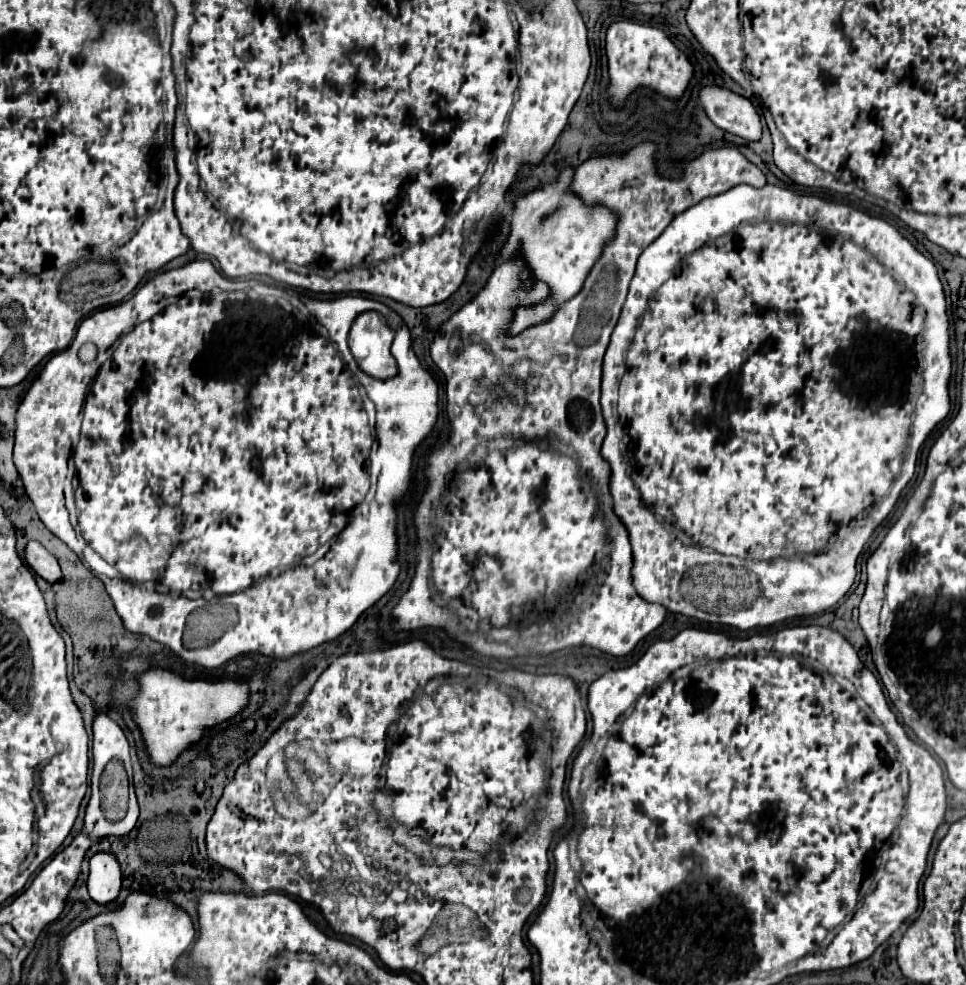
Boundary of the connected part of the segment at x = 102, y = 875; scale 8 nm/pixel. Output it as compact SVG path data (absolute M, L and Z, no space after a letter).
M109 853L91 857L91 873L87 879L89 897L97 905L109 905L119 897L119 863Z

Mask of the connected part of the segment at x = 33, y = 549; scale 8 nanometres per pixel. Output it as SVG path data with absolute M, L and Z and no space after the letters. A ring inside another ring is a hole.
M29 541L27 543L25 557L27 557L27 563L31 565L31 569L37 575L41 575L47 583L53 585L53 583L59 583L63 579L57 559L39 541Z

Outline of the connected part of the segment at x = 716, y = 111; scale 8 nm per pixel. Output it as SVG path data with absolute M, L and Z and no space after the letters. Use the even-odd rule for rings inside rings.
M721 87L701 89L701 105L707 117L723 131L729 131L747 141L761 139L761 119L747 97L731 93Z

